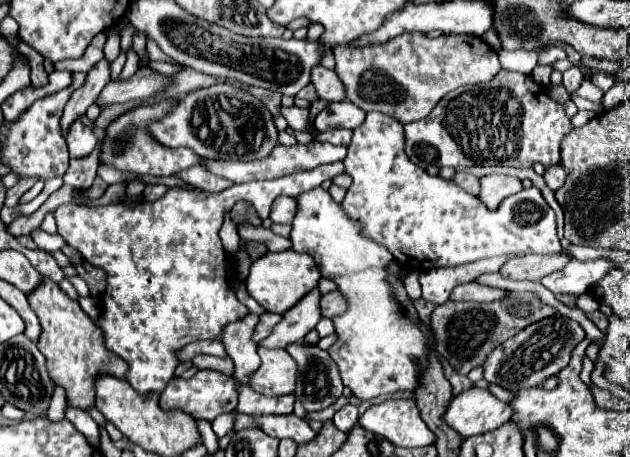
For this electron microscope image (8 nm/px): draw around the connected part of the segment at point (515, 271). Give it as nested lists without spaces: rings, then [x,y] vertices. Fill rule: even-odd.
[[[526,255],[526,257],[514,257],[506,261],[500,267],[500,275],[508,279],[528,279],[528,281],[540,281],[544,275],[562,269],[570,259],[566,255],[552,255],[552,257],[540,257],[540,255]]]

